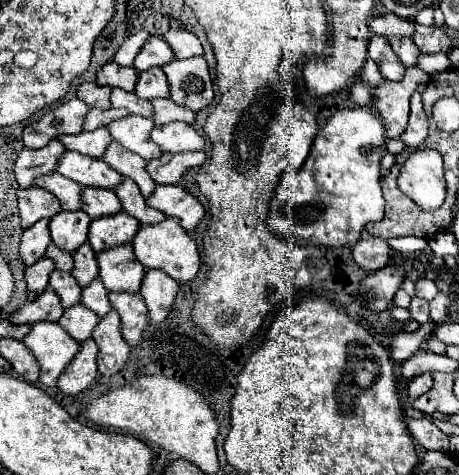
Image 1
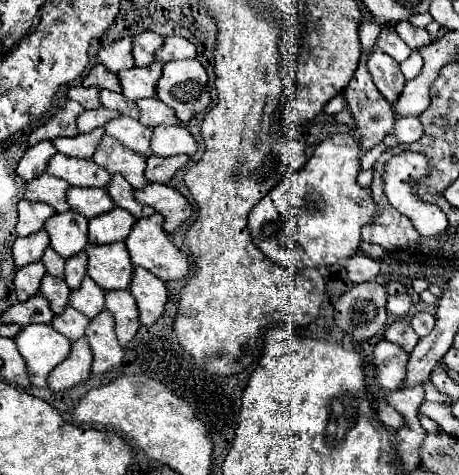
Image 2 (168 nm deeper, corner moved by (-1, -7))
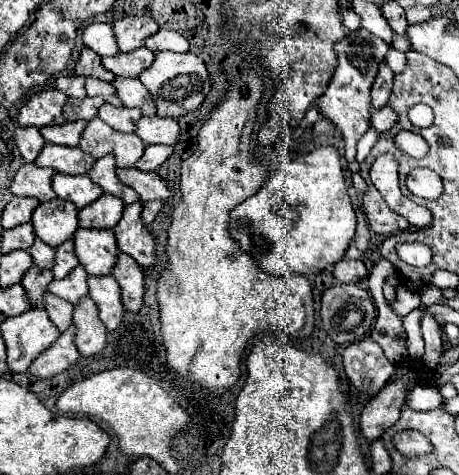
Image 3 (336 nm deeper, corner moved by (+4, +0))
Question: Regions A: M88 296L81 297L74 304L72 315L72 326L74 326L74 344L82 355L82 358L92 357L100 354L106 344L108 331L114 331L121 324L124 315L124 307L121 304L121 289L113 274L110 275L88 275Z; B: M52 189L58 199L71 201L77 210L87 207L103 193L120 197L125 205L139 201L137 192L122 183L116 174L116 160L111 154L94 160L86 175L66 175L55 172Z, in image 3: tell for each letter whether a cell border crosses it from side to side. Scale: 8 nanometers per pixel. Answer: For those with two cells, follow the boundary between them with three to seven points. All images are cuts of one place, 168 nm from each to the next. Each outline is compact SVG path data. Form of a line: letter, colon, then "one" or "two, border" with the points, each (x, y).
A: two, border (87, 296), (92, 300), (100, 321), (108, 330)
B: two, border (88, 174), (88, 177), (104, 192)

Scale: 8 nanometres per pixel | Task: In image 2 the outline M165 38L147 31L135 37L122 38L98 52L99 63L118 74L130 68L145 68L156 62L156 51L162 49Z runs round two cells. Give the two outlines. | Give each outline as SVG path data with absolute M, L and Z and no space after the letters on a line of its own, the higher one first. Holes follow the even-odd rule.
M147 31L133 37L132 57L135 67L145 68L156 62L156 51L162 49L165 38L156 32Z
M133 37L122 38L98 52L99 63L104 64L110 72L118 74L135 68L132 57Z

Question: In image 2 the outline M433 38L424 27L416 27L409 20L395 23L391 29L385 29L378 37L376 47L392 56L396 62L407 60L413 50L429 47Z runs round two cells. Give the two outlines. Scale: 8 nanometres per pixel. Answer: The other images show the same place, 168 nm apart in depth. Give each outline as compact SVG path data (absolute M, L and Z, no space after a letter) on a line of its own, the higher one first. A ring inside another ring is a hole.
M409 20L399 21L392 28L412 51L429 47L429 44L432 44L433 38L430 37L430 33L426 31L426 28L416 27Z
M393 28L385 29L385 31L381 32L381 36L378 37L376 47L392 56L392 58L399 63L407 60L410 54L412 54L412 49L407 47L404 40L400 38L399 34L395 32Z

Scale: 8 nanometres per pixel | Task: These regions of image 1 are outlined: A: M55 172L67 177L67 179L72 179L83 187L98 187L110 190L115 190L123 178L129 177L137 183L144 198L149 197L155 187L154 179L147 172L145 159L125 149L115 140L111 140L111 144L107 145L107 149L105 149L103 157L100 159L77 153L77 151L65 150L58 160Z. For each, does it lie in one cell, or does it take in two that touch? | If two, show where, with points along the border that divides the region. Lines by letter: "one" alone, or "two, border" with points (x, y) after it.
A: two, border (101, 158), (113, 168), (124, 177)

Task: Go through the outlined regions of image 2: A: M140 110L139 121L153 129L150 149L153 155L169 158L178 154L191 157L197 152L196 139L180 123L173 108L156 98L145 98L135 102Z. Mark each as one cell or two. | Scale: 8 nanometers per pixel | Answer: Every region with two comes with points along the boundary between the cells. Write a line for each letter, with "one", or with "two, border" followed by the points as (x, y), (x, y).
A: two, border (181, 124), (159, 124), (153, 129)

